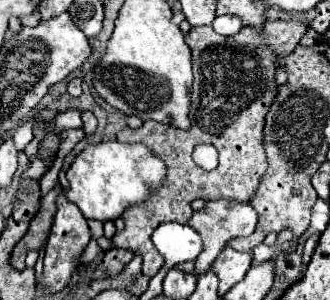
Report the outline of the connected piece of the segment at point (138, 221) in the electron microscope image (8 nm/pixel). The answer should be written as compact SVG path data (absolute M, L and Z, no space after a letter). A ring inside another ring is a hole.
M269 20L265 22L263 30L255 30L255 28L241 28L237 34L233 36L219 36L215 34L215 30L211 30L211 26L199 26L199 28L191 28L185 34L185 42L191 48L191 56L193 56L193 86L191 86L191 128L189 130L177 130L173 126L159 126L157 122L143 122L139 128L123 128L117 132L117 140L125 142L125 144L133 144L133 142L141 142L145 144L155 156L159 156L165 166L167 166L167 174L163 178L163 184L157 192L153 192L151 196L147 196L139 206L131 206L127 208L121 218L125 222L125 230L117 232L113 236L113 242L119 248L125 250L133 250L137 254L143 256L143 274L153 278L161 266L165 264L163 256L157 252L157 248L151 242L151 234L159 224L165 222L179 222L179 224L187 224L191 220L191 202L195 198L201 200L237 200L237 202L249 202L251 194L257 190L259 186L259 178L261 174L267 170L267 156L263 150L263 126L265 126L265 116L267 116L267 108L271 106L271 102L275 100L277 94L277 84L275 84L275 70L279 68L275 64L277 56L285 56L291 50L295 50L295 46L299 44L299 40L303 38L303 34L307 32L307 26L299 20ZM197 144L213 144L219 152L219 166L213 172L205 172L201 170L193 158L191 152Z

